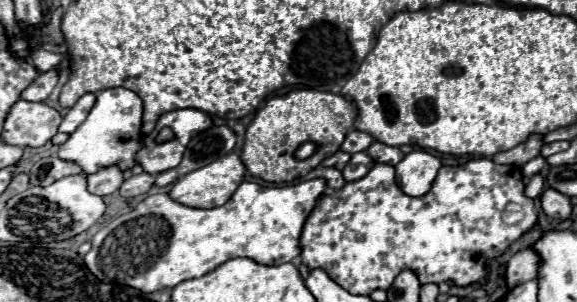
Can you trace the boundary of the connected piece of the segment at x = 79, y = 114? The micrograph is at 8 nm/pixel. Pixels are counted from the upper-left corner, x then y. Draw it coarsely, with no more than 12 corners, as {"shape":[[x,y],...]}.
{"shape":[[83,95],[63,117],[59,131],[73,131],[87,119],[97,99]]}

